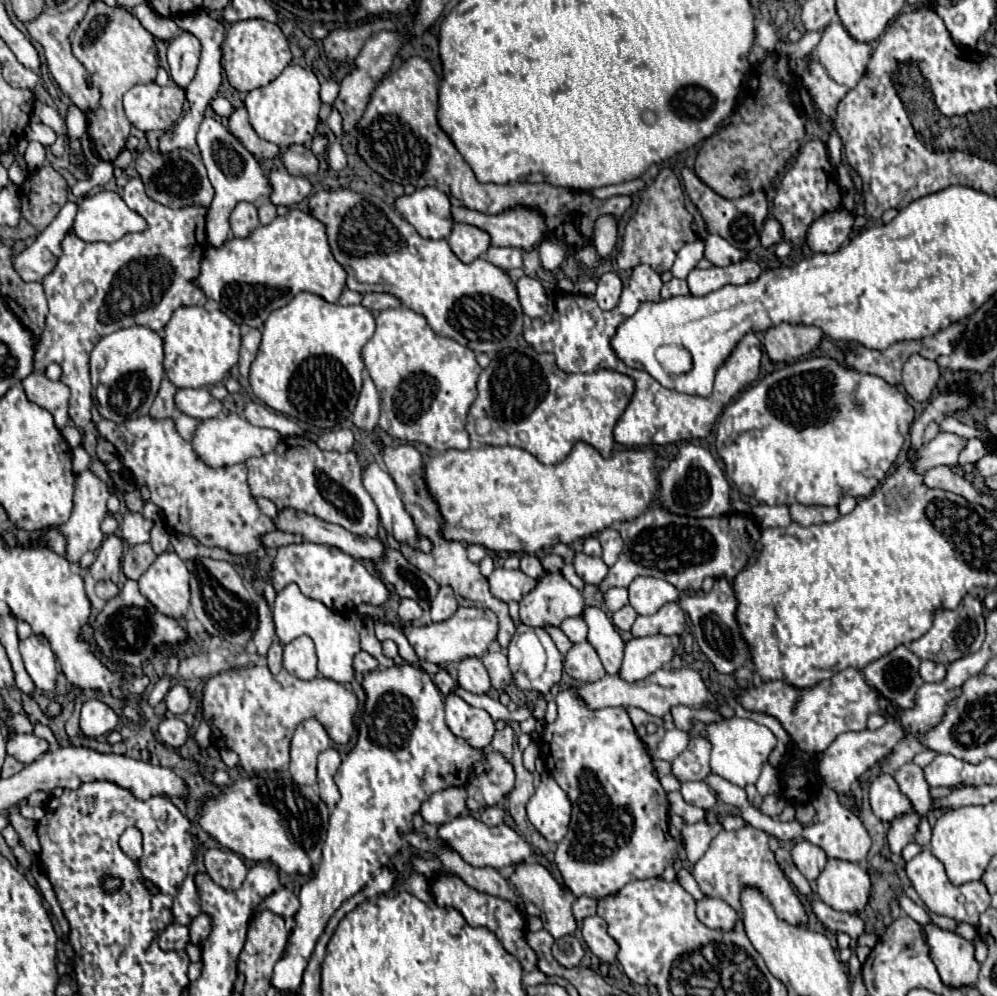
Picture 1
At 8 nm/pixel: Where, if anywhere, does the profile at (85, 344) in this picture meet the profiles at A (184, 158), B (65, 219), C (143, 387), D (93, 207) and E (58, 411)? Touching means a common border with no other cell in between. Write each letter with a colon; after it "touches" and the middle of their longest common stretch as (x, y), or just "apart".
A: touches (162, 203)
B: touches (58, 257)
C: touches (97, 343)
D: touches (125, 234)
E: touches (68, 399)

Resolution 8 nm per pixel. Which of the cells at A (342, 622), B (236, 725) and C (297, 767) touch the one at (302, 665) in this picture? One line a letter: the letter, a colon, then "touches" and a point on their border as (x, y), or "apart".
A: touches (313, 645)
B: touches (299, 677)
C: apart

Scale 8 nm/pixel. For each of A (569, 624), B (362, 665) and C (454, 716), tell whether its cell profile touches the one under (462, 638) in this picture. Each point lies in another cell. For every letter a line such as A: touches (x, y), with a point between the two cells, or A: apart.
A: apart
B: apart
C: apart

